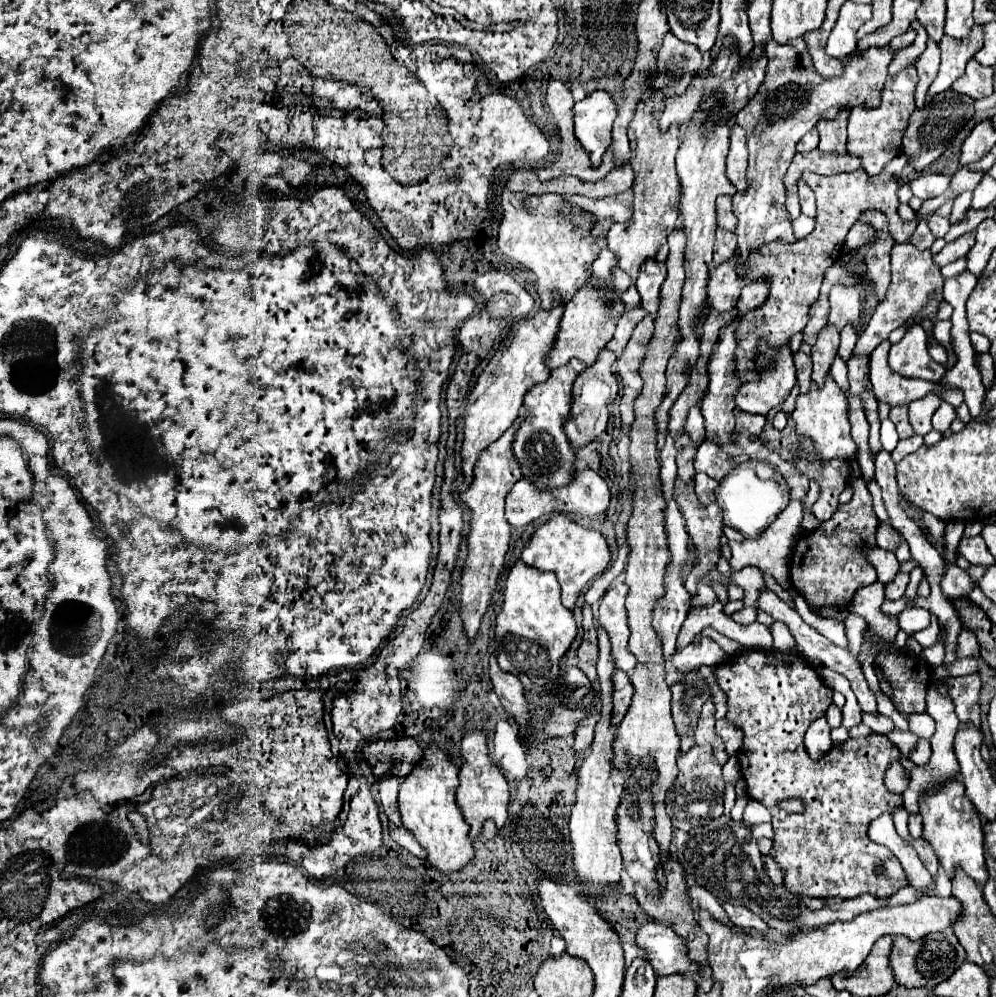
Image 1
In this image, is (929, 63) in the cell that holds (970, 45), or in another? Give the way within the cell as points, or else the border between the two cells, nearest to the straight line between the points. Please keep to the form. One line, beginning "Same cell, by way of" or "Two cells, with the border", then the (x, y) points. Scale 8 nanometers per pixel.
Two cells, with the border (928, 92), (929, 86), (932, 84), (932, 81), (937, 77), (940, 68), (939, 43)

